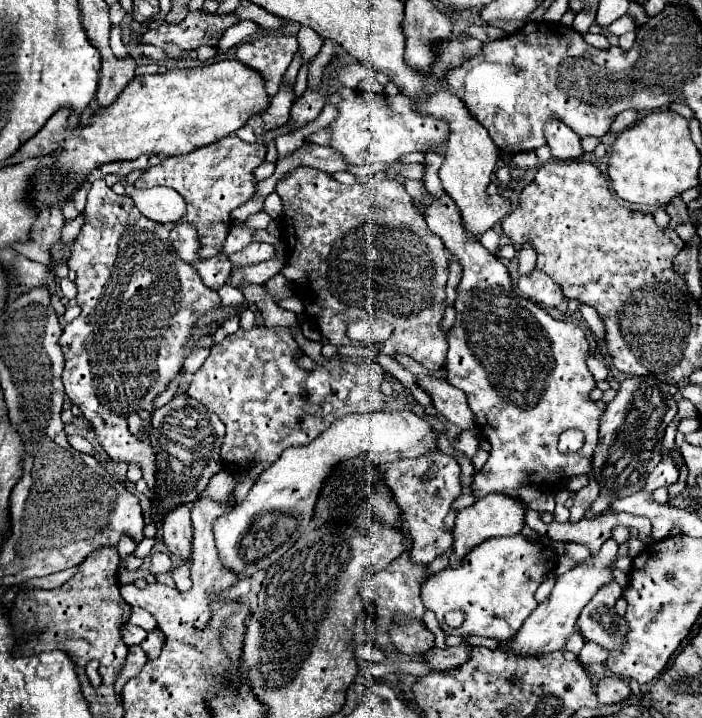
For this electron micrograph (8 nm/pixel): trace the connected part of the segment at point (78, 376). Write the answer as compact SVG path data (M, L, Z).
M103 180L91 184L87 206L83 210L85 224L73 244L73 254L69 258L69 268L77 272L77 306L81 314L69 322L61 334L61 348L65 354L63 384L69 400L81 410L81 414L91 422L99 444L111 460L137 464L143 470L143 480L149 490L155 488L155 452L153 446L139 440L127 428L127 416L139 410L153 410L155 398L165 392L169 382L179 374L183 360L199 348L209 348L213 344L213 334L205 334L199 342L191 342L197 320L217 310L221 300L219 294L207 288L199 274L185 262L179 262L175 254L169 254L169 230L173 224L159 224L143 216L133 200L123 194L117 196Z

